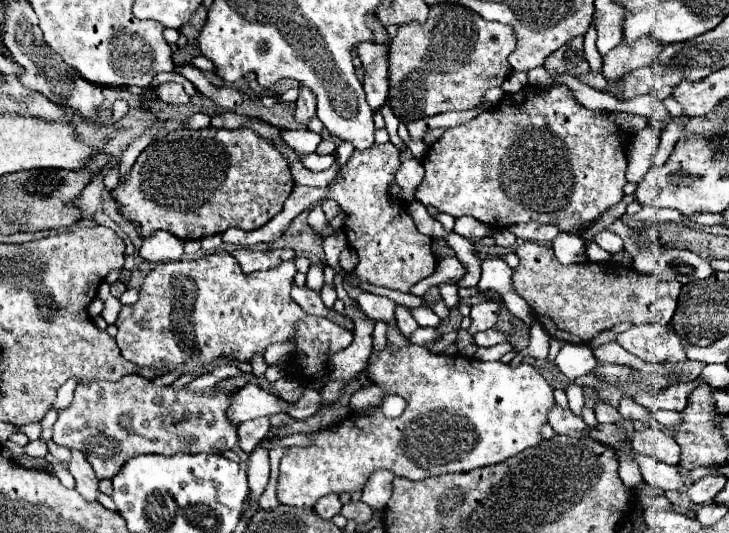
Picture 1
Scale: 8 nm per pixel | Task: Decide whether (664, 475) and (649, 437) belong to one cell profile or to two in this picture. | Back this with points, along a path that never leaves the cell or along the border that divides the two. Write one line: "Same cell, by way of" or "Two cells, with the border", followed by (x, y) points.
Two cells, with the border (630, 446), (636, 454), (649, 456), (650, 458), (654, 458), (654, 460), (659, 460), (660, 462), (664, 462), (664, 464), (668, 464)

